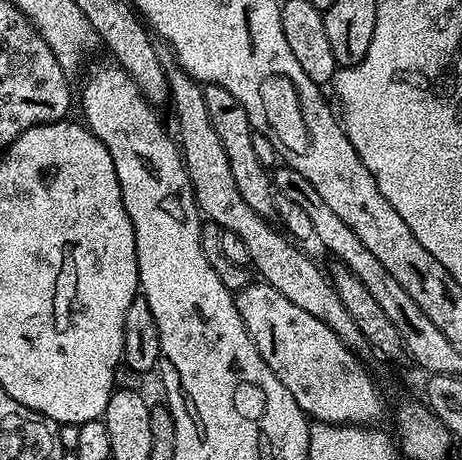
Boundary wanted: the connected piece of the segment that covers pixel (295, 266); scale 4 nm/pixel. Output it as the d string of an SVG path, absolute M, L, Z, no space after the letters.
M160 44L157 45L156 51L158 60L166 72L170 107L172 106L176 112L175 133L178 135L180 152L184 155L184 167L188 169L190 184L201 215L220 227L221 231L234 233L244 240L249 252L251 269L255 273L257 270L260 273L257 275L263 281L278 288L278 292L282 292L286 300L298 304L298 308L310 312L310 316L322 320L322 324L326 324L326 328L331 328L334 336L338 336L338 340L342 340L342 344L346 344L350 352L357 354L361 362L371 363L374 351L339 299L329 275L323 269L320 271L319 264L310 255L303 254L300 251L303 249L289 238L283 229L275 225L272 227L273 223L269 219L258 216L258 212L254 212L254 208L250 208L250 204L242 200L238 184L234 184L234 176L230 172L226 148L222 148L222 140L218 132L214 132L214 124L210 124L210 111L206 108L204 86L181 68L176 54L170 47Z

